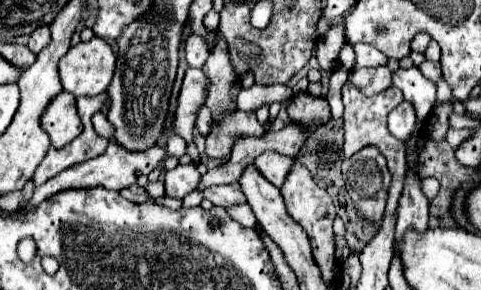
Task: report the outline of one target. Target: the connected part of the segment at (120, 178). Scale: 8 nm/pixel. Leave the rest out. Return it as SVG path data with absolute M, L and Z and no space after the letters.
M110 142L106 152L94 160L86 160L78 166L72 166L70 170L64 170L62 174L50 178L50 182L44 182L42 186L38 186L34 190L34 196L28 204L28 208L34 208L36 204L40 204L42 200L50 198L52 194L60 192L60 190L66 190L66 188L94 188L94 186L104 186L108 190L122 190L122 188L128 188L130 184L136 182L136 178L140 174L150 174L154 168L160 166L160 162L164 160L166 156L166 150L160 148L160 146L152 146L150 150L144 150L144 152L130 152L126 150L124 146L118 146L118 142Z

